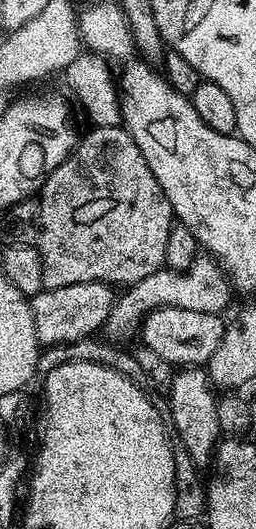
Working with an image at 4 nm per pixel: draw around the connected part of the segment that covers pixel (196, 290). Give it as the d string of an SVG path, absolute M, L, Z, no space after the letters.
M197 256L182 270L164 268L153 272L153 276L145 276L145 280L126 287L116 297L109 312L105 334L116 343L126 343L126 338L131 338L134 334L136 337L140 333L144 316L162 306L190 308L192 312L222 315L223 309L231 302L231 294L233 295L233 283L227 277L226 270L210 256Z

